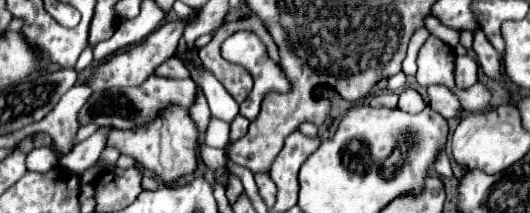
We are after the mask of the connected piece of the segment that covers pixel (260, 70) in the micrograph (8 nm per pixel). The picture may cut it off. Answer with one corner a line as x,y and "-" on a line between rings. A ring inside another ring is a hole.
236,31
234,35
230,35
224,43
222,43
222,57
230,63
236,63
240,67
244,67
252,79
254,79
254,87
248,95
248,99
240,105
240,115
246,117
248,121
254,121
258,111
260,111
260,103
264,99
264,95
268,91
280,91
280,93
288,93
292,89
292,83
288,79
288,75
284,73
284,69
274,63
270,57
268,57
268,51
266,51
266,45
260,41
260,37
254,33
254,31

